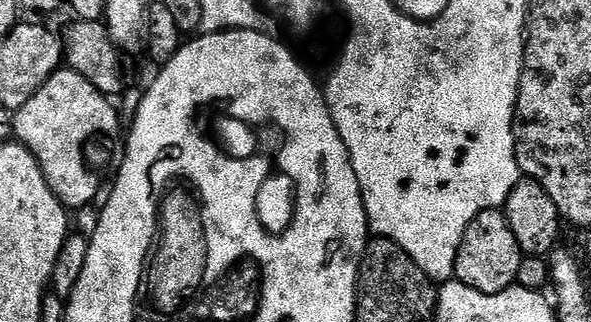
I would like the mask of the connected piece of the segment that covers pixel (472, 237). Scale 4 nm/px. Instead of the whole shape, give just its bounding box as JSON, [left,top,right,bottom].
[454,208,523,294]

